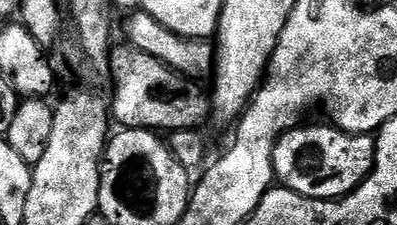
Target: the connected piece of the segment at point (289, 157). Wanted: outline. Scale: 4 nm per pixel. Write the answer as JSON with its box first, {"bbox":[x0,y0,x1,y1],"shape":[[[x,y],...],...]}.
{"bbox":[272,124,376,198],"shape":[[[333,124],[299,125],[280,135],[272,155],[272,174],[283,187],[305,198],[345,198],[374,170],[376,142],[368,134],[348,134]]]}

